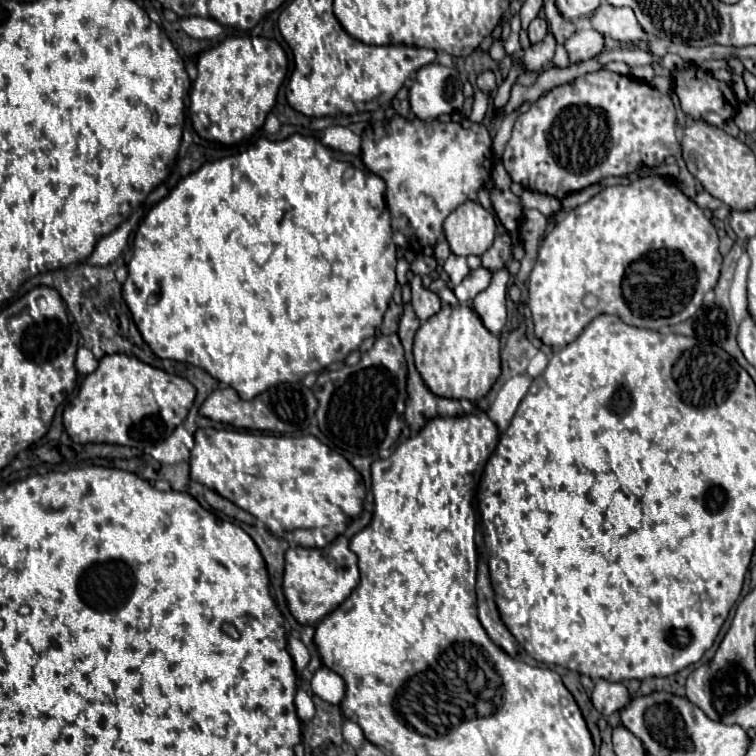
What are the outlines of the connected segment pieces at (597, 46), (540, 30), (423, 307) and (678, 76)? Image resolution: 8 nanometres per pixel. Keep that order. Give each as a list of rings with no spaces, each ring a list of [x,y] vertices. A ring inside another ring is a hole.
[[[591,27],[577,29],[565,43],[571,61],[585,61],[605,49],[605,37]]]
[[[535,17],[535,19],[531,21],[529,29],[527,29],[527,33],[529,33],[529,41],[531,41],[531,43],[539,43],[539,41],[547,35],[547,31],[549,31],[547,21],[545,21],[545,19]]]
[[[413,283],[413,299],[411,299],[411,303],[413,303],[413,309],[415,309],[415,313],[417,313],[417,317],[421,319],[421,321],[427,321],[429,317],[433,317],[439,309],[441,309],[441,299],[439,299],[439,295],[437,293],[433,293],[431,289],[427,289],[427,287],[423,287],[421,283]]]
[[[689,65],[685,69],[675,71],[673,73],[673,81],[675,81],[675,93],[677,93],[679,101],[681,101],[681,109],[691,119],[699,119],[699,121],[705,121],[709,125],[723,127],[723,123],[729,121],[735,115],[735,111],[737,111],[737,97],[735,97],[735,93],[733,93],[729,83],[713,79],[707,71],[699,69],[695,65]]]

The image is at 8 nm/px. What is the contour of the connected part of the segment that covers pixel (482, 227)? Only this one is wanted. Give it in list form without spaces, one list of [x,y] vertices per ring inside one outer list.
[[[475,201],[459,205],[445,219],[445,237],[455,255],[483,255],[497,235],[495,215]]]

